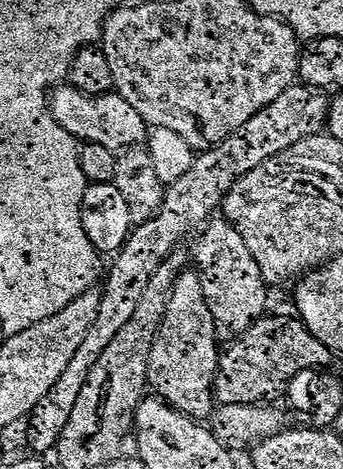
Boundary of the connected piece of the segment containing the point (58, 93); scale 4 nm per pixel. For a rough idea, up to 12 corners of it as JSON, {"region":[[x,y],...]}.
{"region":[[58,86],[49,113],[78,142],[114,154],[151,131],[122,96]]}

